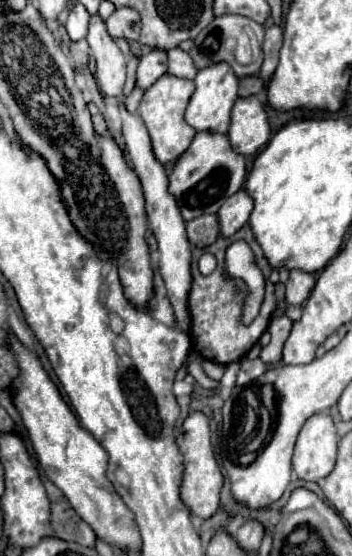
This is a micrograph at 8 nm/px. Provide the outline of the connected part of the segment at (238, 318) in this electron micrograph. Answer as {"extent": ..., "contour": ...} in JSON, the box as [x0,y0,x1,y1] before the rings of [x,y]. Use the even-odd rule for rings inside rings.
{"extent":[188,225,278,365],"contour":[[[244,225],[232,237],[218,237],[216,243],[212,243],[212,245],[208,245],[204,249],[198,249],[198,247],[192,249],[192,289],[190,289],[190,297],[188,297],[188,311],[190,311],[190,319],[192,319],[190,339],[192,339],[194,351],[198,355],[202,355],[204,359],[208,359],[212,363],[218,363],[218,365],[228,365],[232,361],[238,361],[238,359],[246,357],[246,353],[258,343],[258,339],[262,337],[262,333],[268,329],[268,323],[272,319],[272,313],[278,307],[278,299],[274,295],[274,285],[268,281],[268,277],[270,277],[268,259],[264,257],[264,251],[260,249],[260,245],[258,245],[258,241],[256,241],[250,225]],[[238,239],[244,239],[252,247],[252,251],[256,255],[256,263],[264,271],[264,277],[266,277],[264,301],[262,301],[262,307],[260,307],[258,317],[250,325],[244,325],[242,323],[242,313],[244,313],[244,305],[246,305],[246,299],[248,299],[248,287],[242,281],[234,281],[232,277],[228,277],[226,275],[226,267],[224,267],[226,249],[228,249],[230,243],[234,243]],[[206,251],[210,251],[210,253],[216,255],[218,267],[216,267],[214,273],[210,273],[210,275],[204,277],[198,271],[198,257],[202,253],[206,253]],[[236,291],[240,291],[240,293],[236,293]]]}

